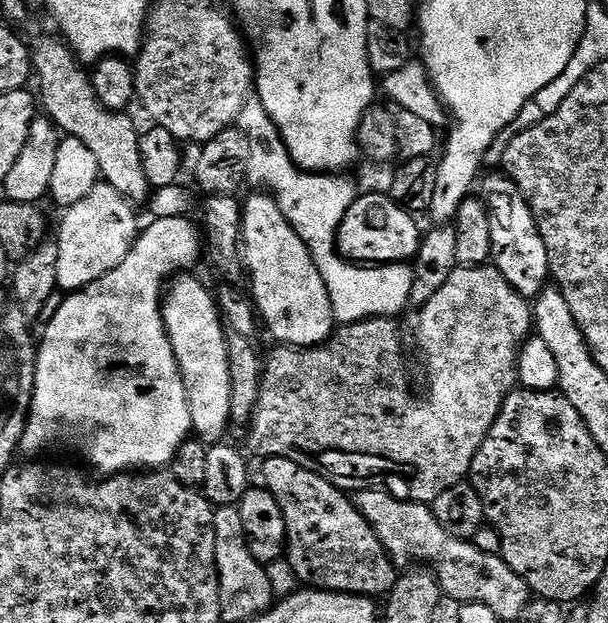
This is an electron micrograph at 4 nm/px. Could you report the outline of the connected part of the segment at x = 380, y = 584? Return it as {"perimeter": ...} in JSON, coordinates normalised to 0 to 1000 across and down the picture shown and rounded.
{"perimeter":[[[464,734],[438,737],[433,738],[431,748],[434,748],[433,780],[454,799],[464,817],[464,830],[470,830],[474,851],[470,896],[488,931],[520,945],[558,949],[561,955],[637,957],[653,933],[655,912],[635,888],[628,868],[615,856],[602,830],[595,830],[584,806],[526,762],[505,756],[502,750],[492,750],[475,737]]]}

